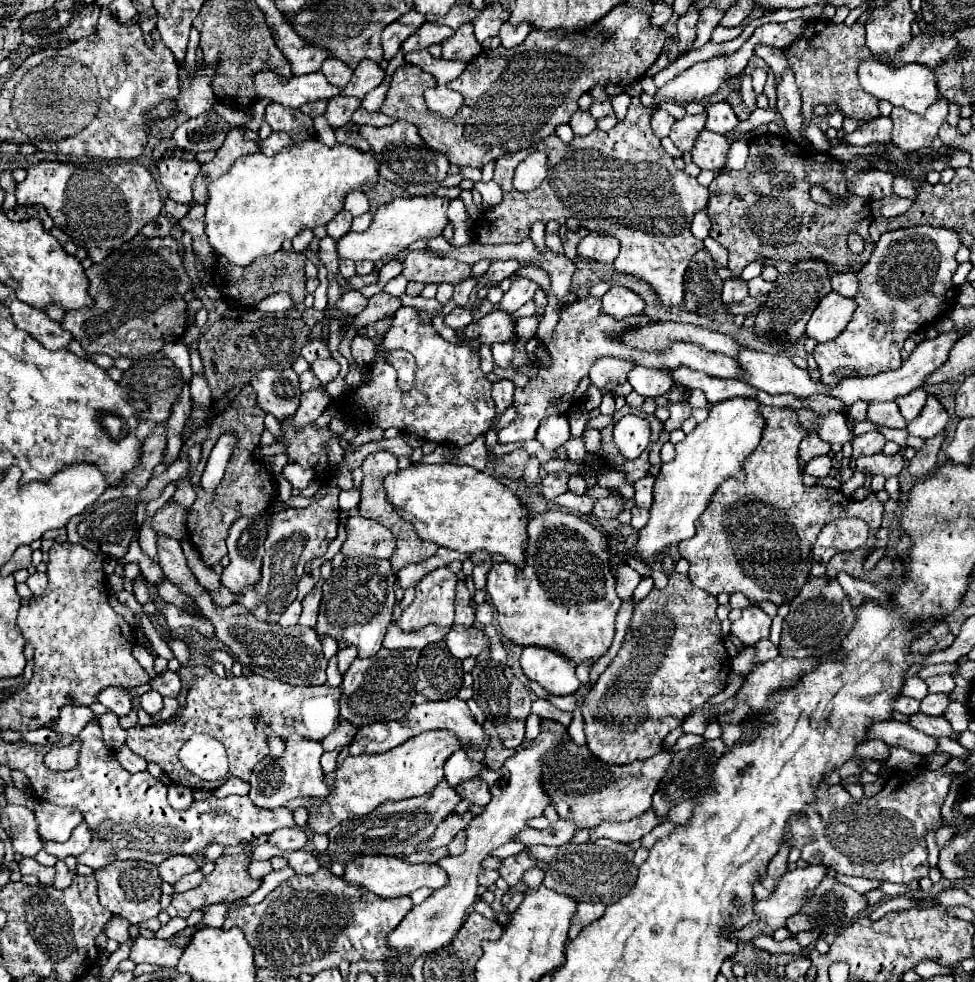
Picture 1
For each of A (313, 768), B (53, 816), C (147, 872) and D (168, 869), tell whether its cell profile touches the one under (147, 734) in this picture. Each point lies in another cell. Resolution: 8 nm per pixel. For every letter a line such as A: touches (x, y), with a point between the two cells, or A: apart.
A: touches (303, 735)
B: apart
C: apart
D: apart

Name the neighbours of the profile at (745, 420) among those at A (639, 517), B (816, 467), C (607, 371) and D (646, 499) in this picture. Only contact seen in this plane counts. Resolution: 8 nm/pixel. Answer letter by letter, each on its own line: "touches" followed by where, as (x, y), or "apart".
A: touches (647, 520)
B: apart
C: apart
D: touches (653, 492)

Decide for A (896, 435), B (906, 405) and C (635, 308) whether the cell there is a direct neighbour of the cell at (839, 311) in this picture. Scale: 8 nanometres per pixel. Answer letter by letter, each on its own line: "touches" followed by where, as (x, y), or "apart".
A: apart
B: apart
C: apart

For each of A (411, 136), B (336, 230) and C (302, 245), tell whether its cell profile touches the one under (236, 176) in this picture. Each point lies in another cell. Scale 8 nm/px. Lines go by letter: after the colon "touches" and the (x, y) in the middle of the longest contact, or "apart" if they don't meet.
A: touches (378, 162)
B: touches (333, 217)
C: touches (302, 232)

